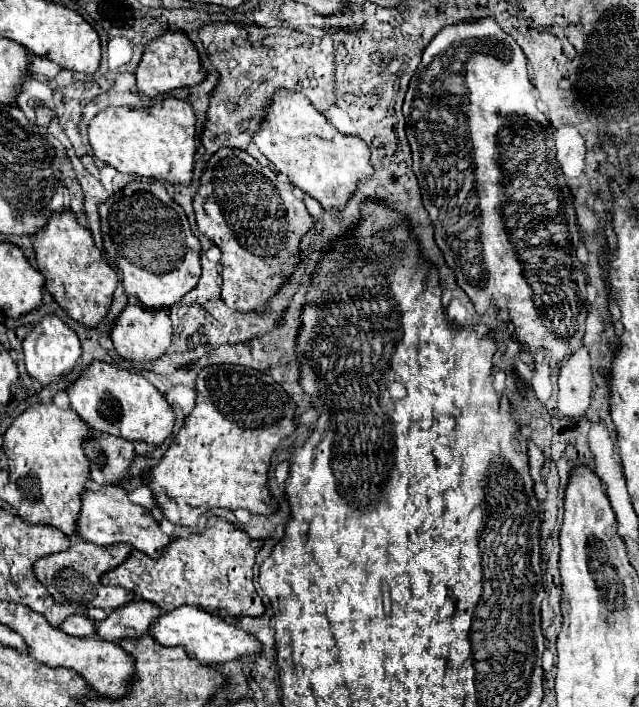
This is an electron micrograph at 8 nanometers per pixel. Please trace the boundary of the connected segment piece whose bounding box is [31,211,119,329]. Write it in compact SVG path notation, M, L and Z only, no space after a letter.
M63 211L61 215L49 219L49 227L33 235L31 241L37 255L37 269L47 279L45 289L53 295L59 307L87 329L97 329L105 323L119 279L95 247L91 233L79 225L77 217L71 211Z

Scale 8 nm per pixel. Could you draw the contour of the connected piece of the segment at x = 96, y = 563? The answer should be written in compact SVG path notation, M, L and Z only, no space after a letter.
M79 541L79 543L73 543L69 551L63 551L61 555L49 555L45 559L39 559L39 563L35 563L35 575L47 587L55 603L73 603L73 605L101 607L105 611L113 611L117 607L123 607L125 603L135 601L135 593L101 585L101 575L121 565L131 551L133 549L123 543L113 547L99 547L89 541Z

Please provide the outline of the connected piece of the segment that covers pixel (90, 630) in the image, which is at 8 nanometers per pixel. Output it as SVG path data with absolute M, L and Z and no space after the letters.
M73 615L69 619L65 619L63 627L61 627L67 635L73 635L73 637L95 637L97 635L97 629L95 629L95 621L85 617L85 615Z

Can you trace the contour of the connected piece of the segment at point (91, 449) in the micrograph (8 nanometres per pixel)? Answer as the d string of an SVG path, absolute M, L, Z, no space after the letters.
M93 431L85 443L85 453L91 463L91 479L97 485L117 485L129 479L127 471L135 459L131 441Z

